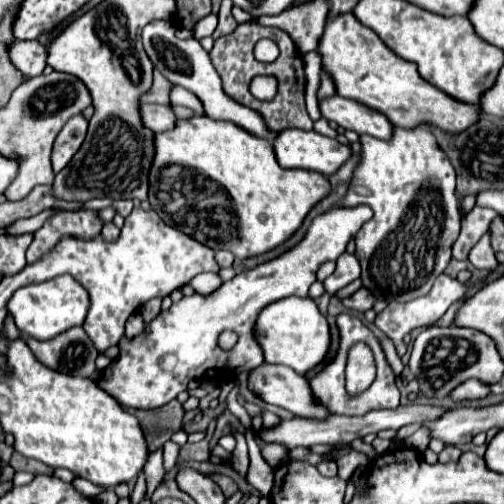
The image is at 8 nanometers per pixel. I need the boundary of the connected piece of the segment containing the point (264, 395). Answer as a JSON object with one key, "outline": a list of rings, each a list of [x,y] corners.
{"outline":[[[263,364],[249,372],[249,390],[263,402],[281,406],[295,416],[325,418],[329,412],[317,404],[309,382],[301,374],[293,374],[289,366]]]}

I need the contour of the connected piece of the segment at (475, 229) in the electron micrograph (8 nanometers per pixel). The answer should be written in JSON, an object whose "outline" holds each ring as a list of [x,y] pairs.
{"outline":[[[475,206],[461,222],[461,234],[453,246],[453,258],[457,260],[467,260],[469,250],[479,242],[479,238],[489,230],[489,224],[497,216],[495,210],[491,208],[481,208]]]}

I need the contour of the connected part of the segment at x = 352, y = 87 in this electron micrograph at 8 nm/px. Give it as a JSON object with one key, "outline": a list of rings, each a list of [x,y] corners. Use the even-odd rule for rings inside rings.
{"outline":[[[351,12],[327,16],[317,52],[321,54],[321,68],[333,78],[335,92],[339,96],[357,100],[385,114],[391,120],[391,124],[413,128],[427,122],[439,126],[441,130],[457,134],[473,122],[477,122],[479,118],[477,104],[457,102],[445,92],[437,90],[435,86],[429,86],[429,82],[425,82],[419,76],[415,64],[397,58],[373,30],[357,22],[357,18]]]}

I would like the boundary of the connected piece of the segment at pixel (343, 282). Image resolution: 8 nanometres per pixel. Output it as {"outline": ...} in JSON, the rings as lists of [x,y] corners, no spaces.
{"outline":[[[343,252],[339,256],[339,260],[337,260],[337,270],[327,280],[323,280],[325,292],[329,296],[333,296],[341,288],[345,288],[349,282],[353,282],[355,278],[359,278],[359,274],[361,274],[361,268],[359,268],[357,258],[353,254],[349,254],[349,252]]]}

